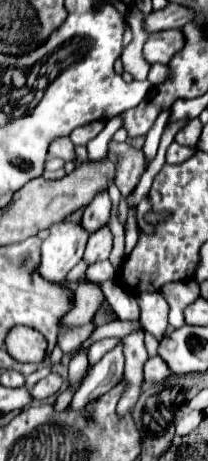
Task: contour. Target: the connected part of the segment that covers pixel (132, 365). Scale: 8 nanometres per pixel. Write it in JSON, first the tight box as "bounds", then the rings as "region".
{"bounds":[117,330,147,416],"region":[[[143,330],[131,332],[123,338],[123,356],[125,356],[125,392],[117,404],[117,412],[125,416],[139,400],[141,394],[141,384],[143,384],[143,364],[147,362],[147,350],[143,344]]]}

